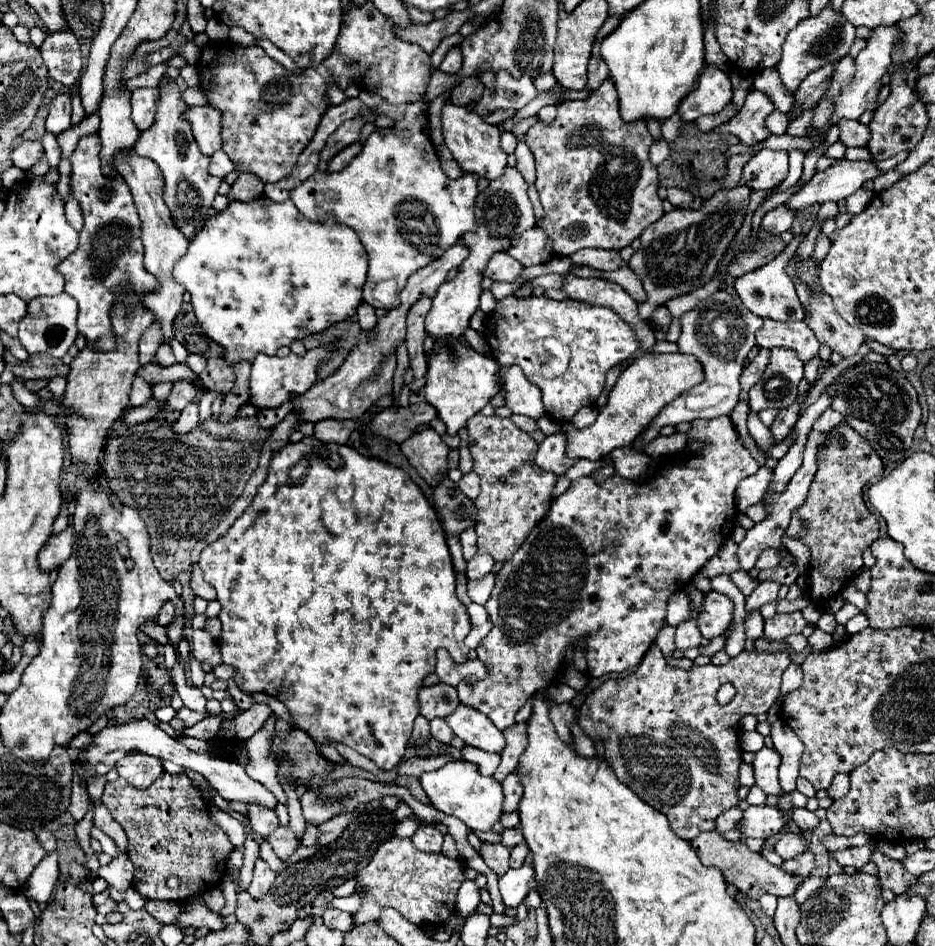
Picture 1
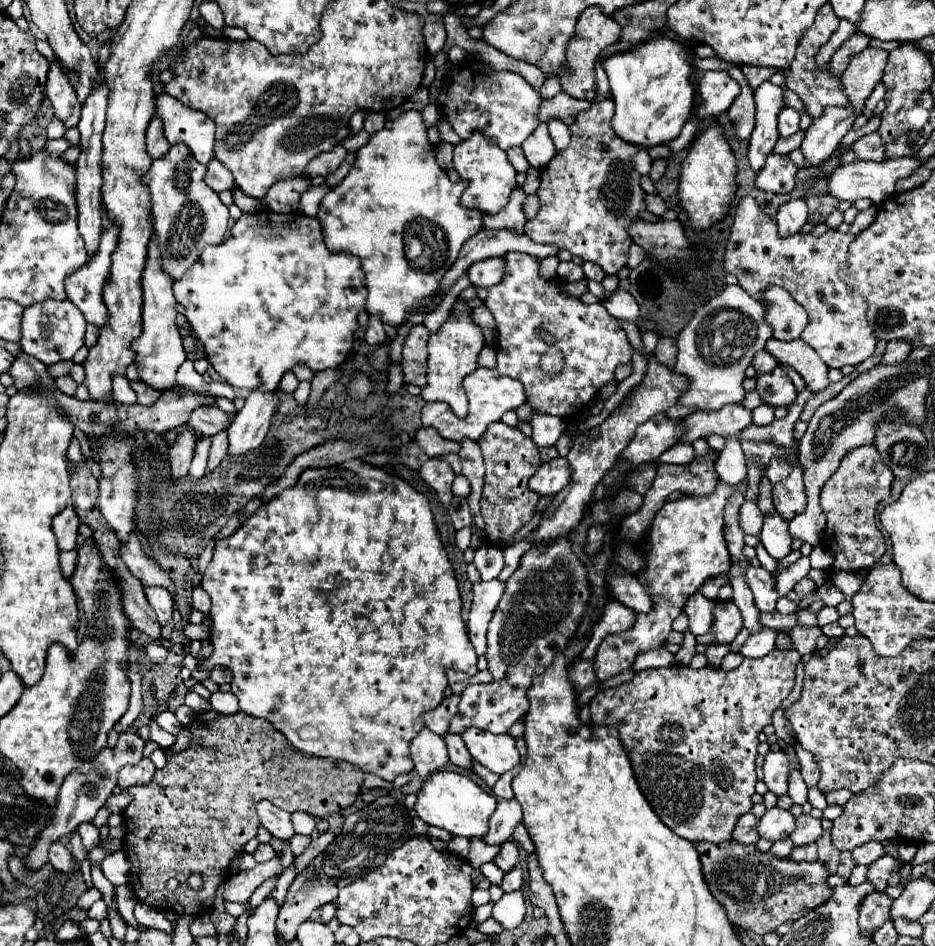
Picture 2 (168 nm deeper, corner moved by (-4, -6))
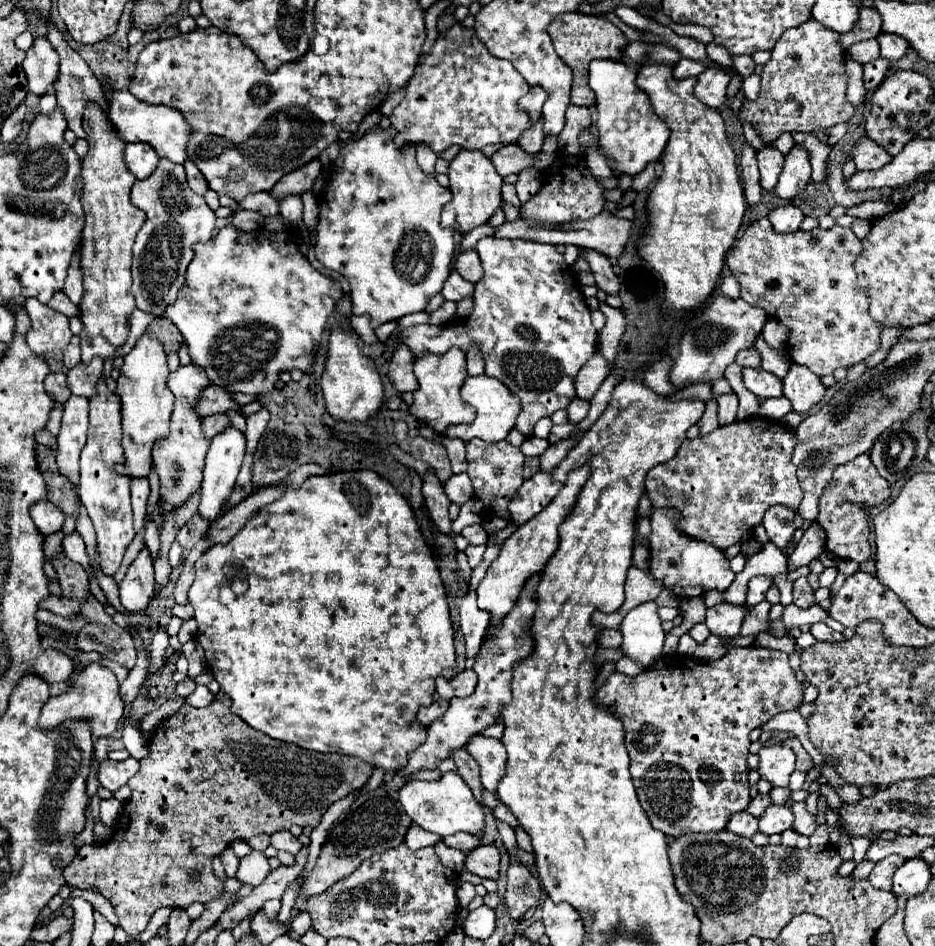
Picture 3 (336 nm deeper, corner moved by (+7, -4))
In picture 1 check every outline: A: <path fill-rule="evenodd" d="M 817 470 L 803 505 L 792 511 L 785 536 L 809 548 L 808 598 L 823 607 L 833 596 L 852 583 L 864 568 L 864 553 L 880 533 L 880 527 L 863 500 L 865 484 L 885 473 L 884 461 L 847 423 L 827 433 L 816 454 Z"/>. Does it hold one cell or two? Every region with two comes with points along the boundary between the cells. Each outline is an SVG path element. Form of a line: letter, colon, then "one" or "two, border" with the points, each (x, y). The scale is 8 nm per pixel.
A: one

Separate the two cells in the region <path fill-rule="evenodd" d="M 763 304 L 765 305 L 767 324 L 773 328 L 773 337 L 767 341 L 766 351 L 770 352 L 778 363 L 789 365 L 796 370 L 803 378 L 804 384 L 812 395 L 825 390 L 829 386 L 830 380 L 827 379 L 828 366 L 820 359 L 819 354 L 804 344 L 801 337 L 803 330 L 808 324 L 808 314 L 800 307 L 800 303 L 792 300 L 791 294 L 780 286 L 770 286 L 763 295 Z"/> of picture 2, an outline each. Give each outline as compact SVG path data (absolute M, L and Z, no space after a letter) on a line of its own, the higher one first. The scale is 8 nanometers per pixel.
M770 286L763 295L767 324L773 328L776 340L789 342L802 337L808 324L808 314L800 303L792 300L791 294L780 286Z
M772 338L767 341L766 351L770 352L778 363L789 365L803 378L804 384L812 395L829 386L827 379L828 366L820 359L819 354L804 344L802 339L783 342Z

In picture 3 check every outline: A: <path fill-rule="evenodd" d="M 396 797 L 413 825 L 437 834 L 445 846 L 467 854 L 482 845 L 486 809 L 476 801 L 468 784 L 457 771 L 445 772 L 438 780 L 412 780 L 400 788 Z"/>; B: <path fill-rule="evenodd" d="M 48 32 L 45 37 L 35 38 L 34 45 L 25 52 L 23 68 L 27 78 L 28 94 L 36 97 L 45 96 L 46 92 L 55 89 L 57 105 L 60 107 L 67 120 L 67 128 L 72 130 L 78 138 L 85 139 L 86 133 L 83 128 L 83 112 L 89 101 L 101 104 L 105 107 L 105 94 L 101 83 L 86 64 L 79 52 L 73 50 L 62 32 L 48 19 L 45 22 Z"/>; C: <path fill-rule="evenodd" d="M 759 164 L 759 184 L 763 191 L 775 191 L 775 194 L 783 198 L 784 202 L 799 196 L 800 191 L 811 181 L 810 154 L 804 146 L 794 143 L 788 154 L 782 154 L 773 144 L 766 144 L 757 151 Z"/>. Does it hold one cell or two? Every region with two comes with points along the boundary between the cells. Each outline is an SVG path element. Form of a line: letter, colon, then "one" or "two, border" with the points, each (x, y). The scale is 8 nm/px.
A: two, border (481, 835), (457, 831), (443, 839)
B: two, border (45, 36), (58, 56), (58, 70), (53, 88)
C: two, border (785, 155), (779, 173), (775, 190)

